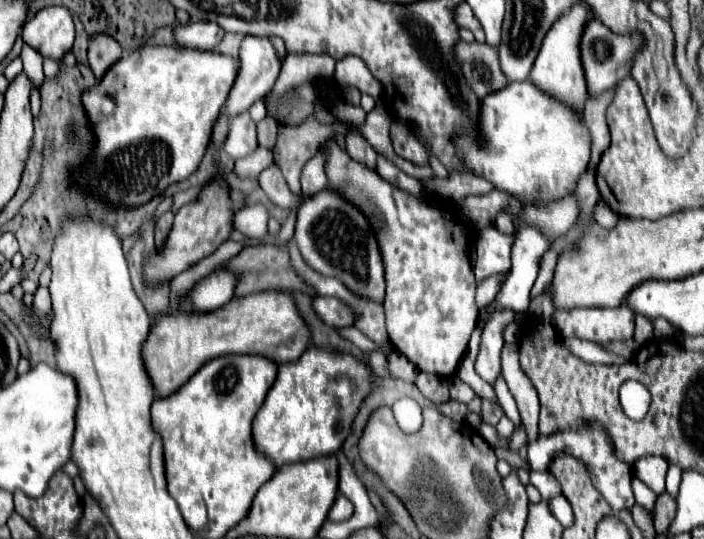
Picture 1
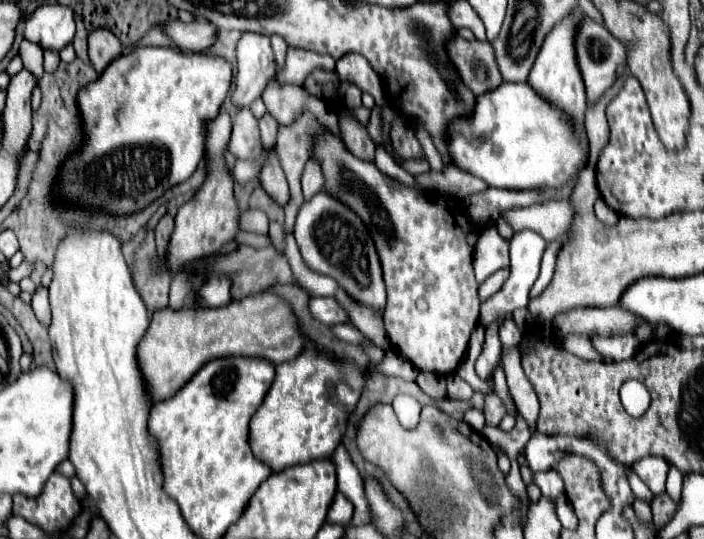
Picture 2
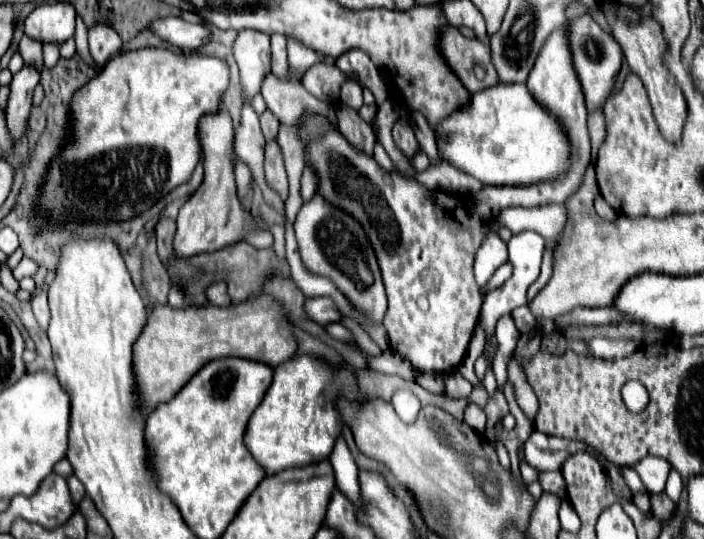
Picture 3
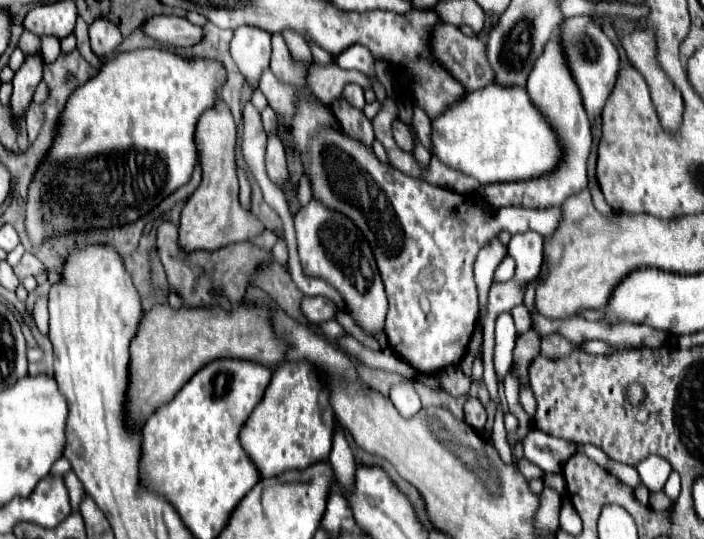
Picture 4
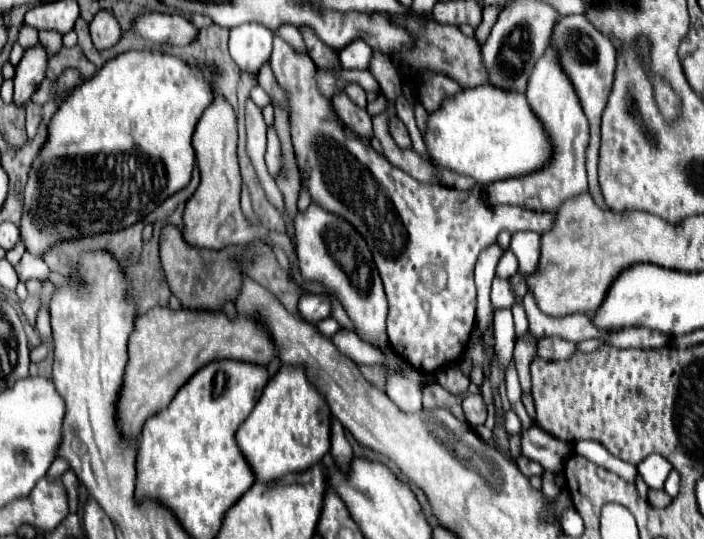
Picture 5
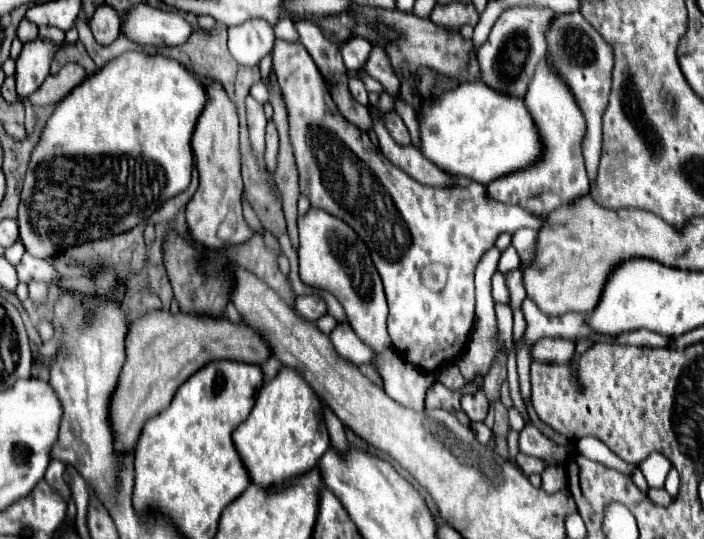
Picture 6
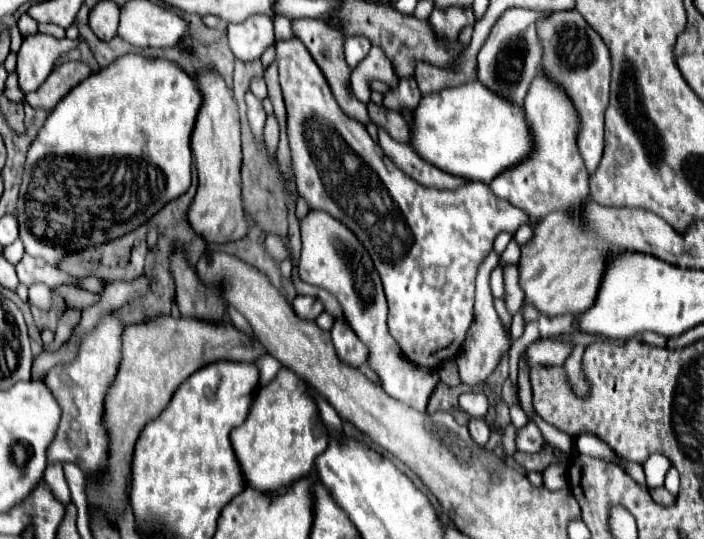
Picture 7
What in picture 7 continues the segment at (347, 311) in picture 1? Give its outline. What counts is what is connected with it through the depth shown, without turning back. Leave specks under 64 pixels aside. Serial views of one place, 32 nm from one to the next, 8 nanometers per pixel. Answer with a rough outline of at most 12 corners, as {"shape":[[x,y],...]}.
{"shape":[[296,296],[292,308],[304,320],[316,320],[324,304],[312,296]]}

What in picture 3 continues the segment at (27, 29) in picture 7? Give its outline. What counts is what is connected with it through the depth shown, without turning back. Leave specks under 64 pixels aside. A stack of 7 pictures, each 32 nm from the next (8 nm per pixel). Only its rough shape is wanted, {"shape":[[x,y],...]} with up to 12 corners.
{"shape":[[20,40],[20,56],[42,72],[42,44]]}

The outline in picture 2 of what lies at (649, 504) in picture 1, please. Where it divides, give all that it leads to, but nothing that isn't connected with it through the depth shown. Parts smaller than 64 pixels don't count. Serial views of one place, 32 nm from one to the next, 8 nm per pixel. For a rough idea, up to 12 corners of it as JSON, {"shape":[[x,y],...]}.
{"shape":[[628,472],[632,492],[638,500],[652,502],[654,494],[650,488],[634,474]]}

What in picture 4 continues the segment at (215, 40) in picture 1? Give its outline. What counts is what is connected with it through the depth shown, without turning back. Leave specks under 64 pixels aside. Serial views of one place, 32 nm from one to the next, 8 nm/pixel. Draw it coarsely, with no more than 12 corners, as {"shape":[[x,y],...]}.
{"shape":[[154,16],[142,32],[162,44],[190,48],[202,26],[180,16]]}

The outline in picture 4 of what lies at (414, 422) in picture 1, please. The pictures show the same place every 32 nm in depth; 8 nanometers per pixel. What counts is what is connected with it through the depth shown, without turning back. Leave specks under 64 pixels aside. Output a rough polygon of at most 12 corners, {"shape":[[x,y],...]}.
{"shape":[[398,384],[390,400],[401,412],[412,408],[412,417],[422,408],[410,384]]}

